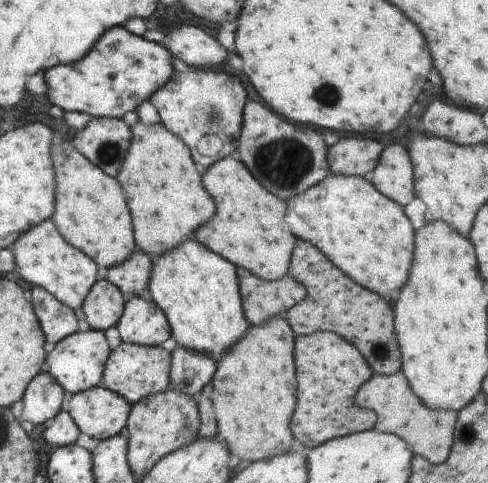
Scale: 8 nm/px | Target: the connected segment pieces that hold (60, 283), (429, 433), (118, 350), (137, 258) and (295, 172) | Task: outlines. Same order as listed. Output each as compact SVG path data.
M52 219L45 220L28 233L24 233L17 242L14 242L12 248L14 258L17 259L17 272L24 280L31 285L41 286L72 310L82 308L98 280L96 276L100 274L100 268L85 251L78 250L66 242Z
M403 372L381 375L373 373L368 382L364 382L355 394L355 404L361 409L374 410L377 419L375 429L383 433L395 434L402 438L414 455L422 456L433 465L446 462L452 442L457 413L452 410L434 410L428 408L410 388Z
M122 342L112 349L105 364L101 386L136 404L150 394L164 392L171 384L171 353L160 346L144 346Z
M134 252L122 264L108 268L106 280L113 282L122 294L126 293L126 300L130 300L130 296L140 296L146 288L149 288L152 262L146 253Z
M247 101L238 145L238 156L250 174L270 194L280 200L290 200L308 188L322 182L330 173L324 136L310 126L283 119L260 102Z

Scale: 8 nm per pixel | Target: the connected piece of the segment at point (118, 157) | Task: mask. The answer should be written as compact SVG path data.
M94 118L84 130L76 132L73 145L94 166L116 178L125 162L126 152L132 145L133 131L123 119Z

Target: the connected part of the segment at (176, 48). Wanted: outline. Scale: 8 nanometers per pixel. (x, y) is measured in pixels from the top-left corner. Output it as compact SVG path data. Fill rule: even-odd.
M182 26L170 31L166 38L170 39L164 45L166 50L191 68L214 68L228 60L226 48L202 28Z

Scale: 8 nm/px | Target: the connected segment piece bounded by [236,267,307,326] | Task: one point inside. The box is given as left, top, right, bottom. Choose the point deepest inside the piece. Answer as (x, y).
(261, 299)

